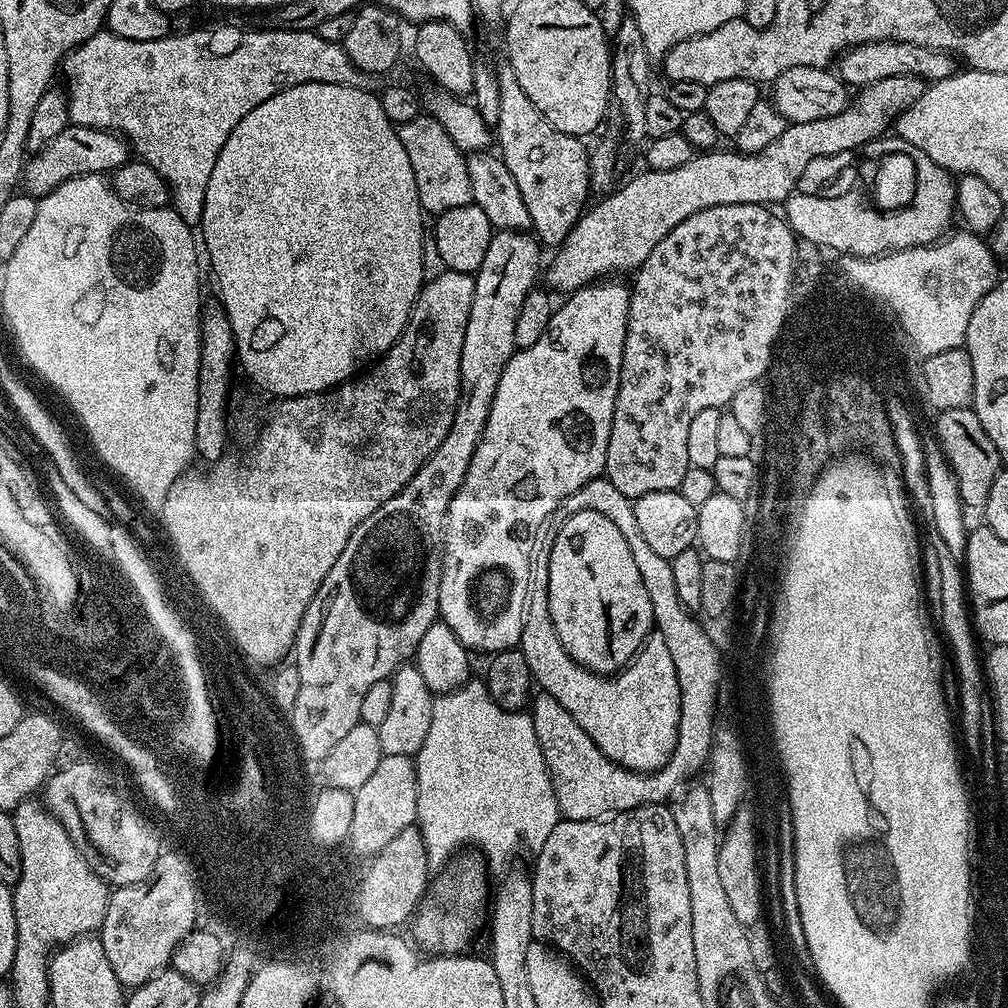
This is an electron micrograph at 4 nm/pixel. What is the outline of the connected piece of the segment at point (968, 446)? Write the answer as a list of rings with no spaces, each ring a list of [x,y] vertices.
[[[971,407],[955,408],[939,413],[935,417],[937,438],[940,440],[941,448],[945,458],[957,478],[960,500],[965,509],[982,510],[986,506],[986,498],[990,498],[990,485],[994,478],[1002,471],[1000,455],[990,442],[990,434],[982,430],[982,422],[978,422],[978,414]]]

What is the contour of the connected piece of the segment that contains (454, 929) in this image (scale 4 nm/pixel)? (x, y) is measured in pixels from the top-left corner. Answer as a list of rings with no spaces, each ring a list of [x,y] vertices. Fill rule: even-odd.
[[[461,850],[439,869],[440,877],[431,881],[430,887],[420,907],[414,913],[412,932],[416,935],[415,943],[425,953],[439,954],[441,956],[455,956],[469,951],[472,939],[480,932],[480,927],[485,927],[486,913],[490,908],[490,894],[488,898],[488,871],[490,865],[483,855],[476,850]]]

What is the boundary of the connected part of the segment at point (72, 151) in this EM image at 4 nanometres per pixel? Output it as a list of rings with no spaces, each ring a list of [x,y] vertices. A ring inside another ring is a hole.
[[[69,123],[68,128],[62,130],[62,134],[58,134],[58,138],[54,138],[54,142],[46,145],[41,152],[31,153],[27,157],[22,177],[22,188],[27,195],[39,198],[50,194],[58,186],[62,186],[62,182],[75,176],[111,174],[123,164],[127,164],[129,159],[130,145],[119,132],[107,132],[105,128],[87,128],[81,124]]]

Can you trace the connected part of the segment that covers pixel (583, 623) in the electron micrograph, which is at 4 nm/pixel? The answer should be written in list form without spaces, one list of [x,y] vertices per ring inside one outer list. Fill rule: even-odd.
[[[580,506],[573,516],[568,516],[560,524],[560,529],[556,532],[556,537],[552,540],[552,549],[546,552],[548,558],[548,609],[550,610],[550,618],[554,630],[558,634],[558,638],[562,642],[562,646],[566,650],[566,654],[570,654],[570,658],[574,658],[574,662],[578,662],[583,668],[589,668],[591,672],[601,674],[615,674],[620,669],[625,668],[633,656],[645,647],[648,635],[654,632],[654,610],[650,606],[650,594],[646,594],[646,585],[642,583],[642,574],[638,574],[638,566],[634,563],[634,554],[630,554],[630,546],[626,542],[626,538],[622,538],[622,530],[618,530],[618,526],[614,526],[614,522],[610,522],[610,518],[606,518],[606,514],[598,514],[598,510],[590,510],[589,508]]]

